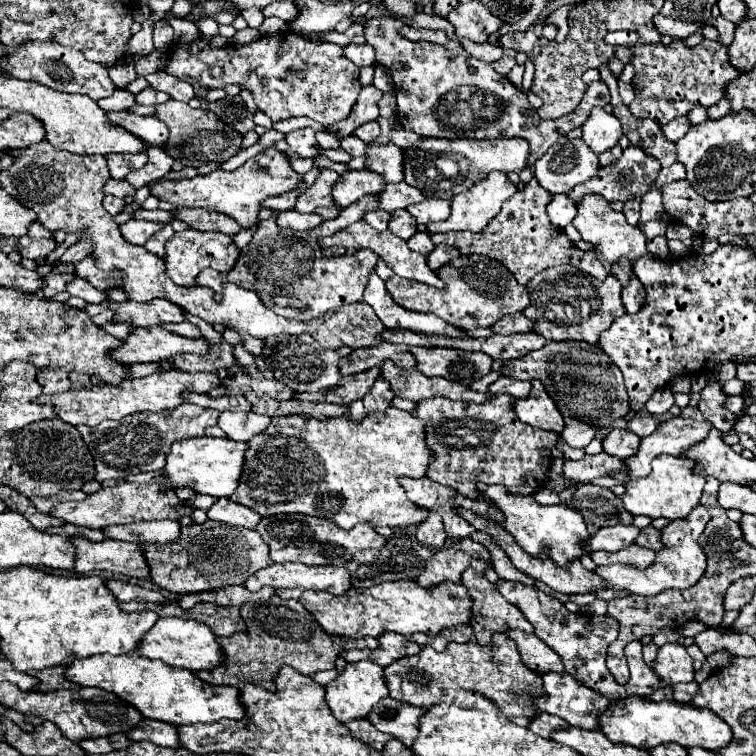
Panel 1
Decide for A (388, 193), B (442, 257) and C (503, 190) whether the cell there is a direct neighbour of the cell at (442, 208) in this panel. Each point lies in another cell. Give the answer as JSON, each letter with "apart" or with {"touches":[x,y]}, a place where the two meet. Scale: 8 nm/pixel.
{"A":{"touches":[415,202]},"B":"apart","C":{"touches":[443,219]}}

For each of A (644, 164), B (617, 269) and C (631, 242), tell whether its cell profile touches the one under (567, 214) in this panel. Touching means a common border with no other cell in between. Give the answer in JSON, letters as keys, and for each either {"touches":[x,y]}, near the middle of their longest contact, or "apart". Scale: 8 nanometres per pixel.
{"A":{"touches":[571,199]},"B":"apart","C":{"touches":[576,213]}}

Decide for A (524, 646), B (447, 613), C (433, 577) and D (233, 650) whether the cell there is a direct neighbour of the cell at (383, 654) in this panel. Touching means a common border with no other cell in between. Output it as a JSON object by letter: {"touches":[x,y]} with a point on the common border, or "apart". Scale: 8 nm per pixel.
{"A":"apart","B":{"touches":[393,632]},"C":"apart","D":{"touches":[360,648]}}

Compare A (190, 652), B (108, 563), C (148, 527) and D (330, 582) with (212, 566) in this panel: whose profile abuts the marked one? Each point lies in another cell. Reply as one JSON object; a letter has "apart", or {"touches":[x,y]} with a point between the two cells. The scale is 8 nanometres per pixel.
{"A":"apart","B":{"touches":[144,560]},"C":{"touches":[163,542]},"D":{"touches":[255,572]}}

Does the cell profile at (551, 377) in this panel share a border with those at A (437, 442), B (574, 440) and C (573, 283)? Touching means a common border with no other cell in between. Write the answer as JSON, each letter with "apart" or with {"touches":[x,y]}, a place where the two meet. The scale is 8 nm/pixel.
{"A":"apart","B":{"touches":[582,421]},"C":{"touches":[573,339]}}

